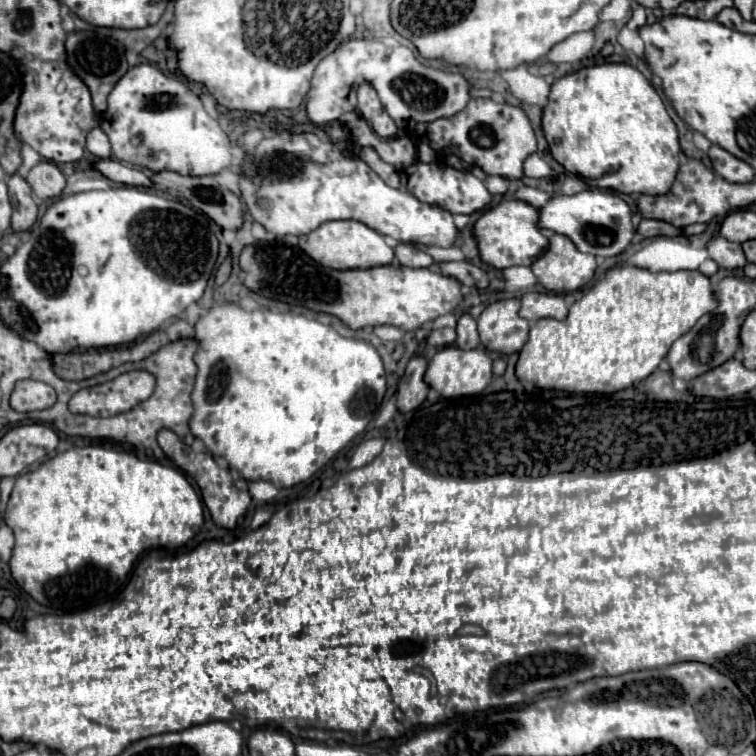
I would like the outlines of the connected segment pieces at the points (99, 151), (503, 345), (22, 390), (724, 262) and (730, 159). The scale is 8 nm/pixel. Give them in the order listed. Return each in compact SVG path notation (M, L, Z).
M94 127L94 129L88 133L86 147L88 147L88 151L90 151L92 155L96 155L98 159L110 159L110 157L112 157L110 141L108 141L106 133L104 133L100 127Z
M504 299L488 305L478 317L480 341L488 351L518 353L528 339L528 321L518 315L520 301Z
M32 379L18 381L10 397L10 405L14 411L38 411L48 409L54 403L56 403L54 389L42 381Z
M712 237L706 245L710 259L714 259L724 269L738 269L746 265L746 257L742 253L740 243L732 243L724 237Z
M718 145L710 147L708 157L712 161L714 171L720 177L724 177L726 181L732 181L732 183L750 183L754 179L754 169L746 161L734 157L732 153L728 153L726 149L722 149Z

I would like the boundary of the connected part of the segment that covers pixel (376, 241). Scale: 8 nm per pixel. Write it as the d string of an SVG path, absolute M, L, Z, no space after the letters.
M328 221L312 233L302 235L298 245L316 263L330 269L368 269L394 261L394 249L386 245L384 237L360 221Z

